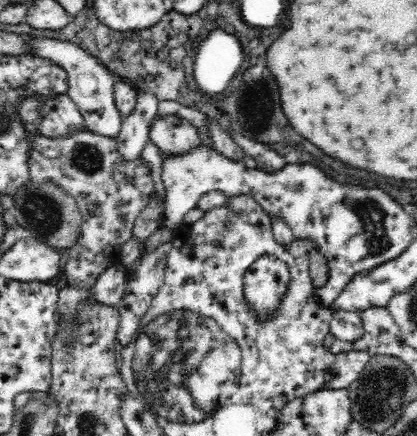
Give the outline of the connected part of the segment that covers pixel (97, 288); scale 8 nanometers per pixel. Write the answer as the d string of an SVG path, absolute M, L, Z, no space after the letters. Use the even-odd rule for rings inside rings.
M124 266L107 268L91 286L91 296L102 304L117 308L127 289L127 280L127 269Z

